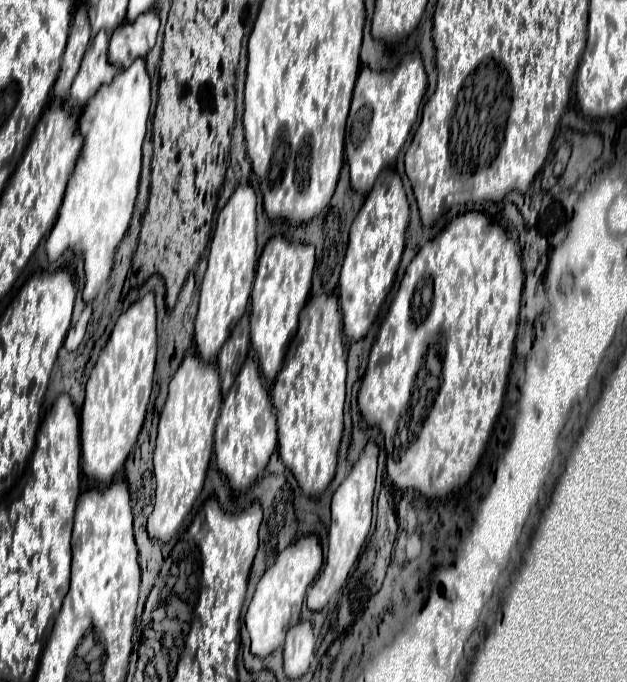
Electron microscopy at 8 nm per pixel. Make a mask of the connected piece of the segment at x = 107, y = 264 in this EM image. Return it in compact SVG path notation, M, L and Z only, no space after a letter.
M135 59L131 67L121 69L109 85L103 85L99 89L99 93L85 105L85 111L79 119L79 133L83 137L81 155L71 173L71 179L63 197L63 205L59 209L59 219L45 247L47 247L47 255L51 263L57 261L69 249L83 255L85 275L87 275L85 291L83 291L85 303L91 303L95 295L99 293L101 285L109 279L117 247L123 241L129 229L131 217L133 217L135 199L139 193L139 179L141 179L141 145L147 133L149 109L151 109L151 79L145 71L145 59Z

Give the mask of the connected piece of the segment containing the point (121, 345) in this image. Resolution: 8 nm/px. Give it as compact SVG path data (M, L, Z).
M147 293L117 319L113 333L87 381L87 395L81 409L81 467L87 477L109 483L125 465L147 413L147 403L153 389L155 353L155 295Z

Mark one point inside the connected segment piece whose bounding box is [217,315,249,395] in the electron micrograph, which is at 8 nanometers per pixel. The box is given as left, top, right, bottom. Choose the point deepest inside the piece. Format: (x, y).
(234, 351)

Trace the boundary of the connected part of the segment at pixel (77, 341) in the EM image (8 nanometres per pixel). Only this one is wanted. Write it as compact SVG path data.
M87 307L87 309L83 311L81 319L77 321L77 325L69 329L69 335L67 335L67 341L65 341L65 349L67 349L67 351L75 351L75 349L81 345L81 341L83 341L83 335L85 335L85 331L87 331L89 317L91 317L91 309Z

